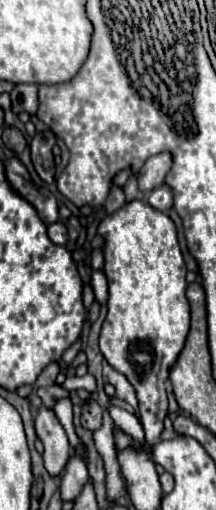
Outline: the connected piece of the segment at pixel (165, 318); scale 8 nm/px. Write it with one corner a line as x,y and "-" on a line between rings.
134,200
126,206
122,206
118,212
112,216
106,216
100,226
98,234
104,238
104,274
108,278
108,316
102,324
100,332
100,352
108,360
108,364
122,372
128,382
136,390
138,398
138,410
140,410
140,422
146,432
146,442
144,450
148,452
154,442
160,440
160,434
164,430
164,418
168,416
168,394
166,394
166,384
158,380
160,366
174,366
188,330
190,330
190,308
188,308
188,298
186,298
186,266
184,258
178,246
176,238
176,226
168,218
168,214
154,210
152,206

